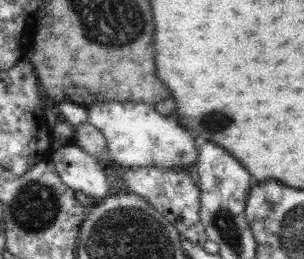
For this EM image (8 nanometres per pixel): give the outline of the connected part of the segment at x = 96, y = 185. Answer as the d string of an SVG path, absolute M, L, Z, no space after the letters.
M74 140L54 152L53 161L62 181L76 191L84 192L99 202L115 191L98 160Z

